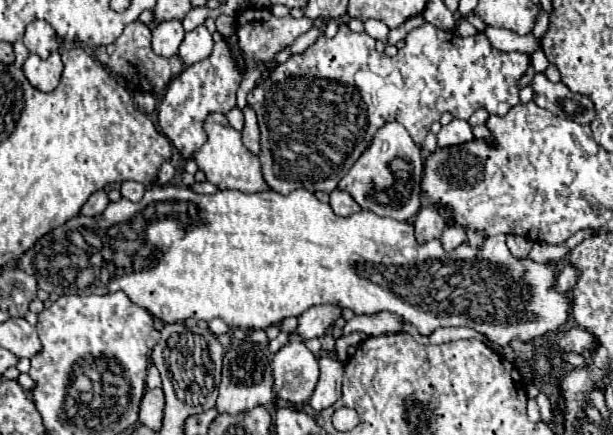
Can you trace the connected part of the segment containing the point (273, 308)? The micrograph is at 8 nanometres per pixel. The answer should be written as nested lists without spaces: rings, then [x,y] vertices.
[[[175,183],[153,185],[145,191],[141,201],[133,203],[125,197],[121,197],[115,203],[111,201],[99,217],[91,217],[91,219],[87,219],[87,223],[83,223],[85,229],[77,229],[77,227],[81,227],[81,223],[75,223],[75,219],[69,219],[65,225],[49,231],[29,251],[25,251],[21,255],[17,265],[27,275],[33,275],[37,279],[39,289],[43,289],[47,293],[57,293],[57,295],[105,295],[105,293],[123,291],[133,303],[145,307],[153,317],[159,317],[163,323],[179,323],[179,321],[187,321],[187,319],[211,321],[211,319],[219,317],[227,325],[233,325],[233,327],[267,329],[269,325],[275,325],[275,323],[283,321],[285,317],[299,315],[313,305],[337,303],[343,309],[353,309],[357,315],[363,315],[363,313],[373,315],[373,313],[379,313],[379,311],[397,313],[403,321],[413,323],[419,329],[421,335],[429,335],[437,327],[461,327],[461,325],[465,325],[465,327],[471,327],[471,329],[487,335],[491,341],[497,341],[499,345],[505,347],[515,337],[527,341],[527,339],[541,337],[549,331],[557,331],[559,325],[563,325],[567,321],[569,311],[571,311],[569,299],[563,293],[557,293],[553,289],[553,285],[555,285],[553,265],[551,263],[539,265],[539,263],[533,263],[529,257],[525,257],[523,261],[517,261],[505,245],[505,235],[489,237],[485,241],[483,249],[475,249],[475,247],[469,247],[469,245],[463,243],[455,251],[447,253],[447,251],[443,251],[439,239],[433,239],[425,245],[419,245],[413,237],[413,225],[411,223],[401,223],[401,221],[395,221],[395,219],[389,219],[389,217],[379,217],[371,211],[359,211],[351,217],[337,217],[327,203],[321,203],[313,193],[309,193],[305,189],[297,189],[297,191],[289,193],[287,197],[283,197],[275,191],[263,191],[263,193],[253,193],[253,195],[247,195],[247,193],[241,193],[241,191],[217,191],[213,195],[199,195],[191,187],[185,187],[185,185],[175,185]]]

